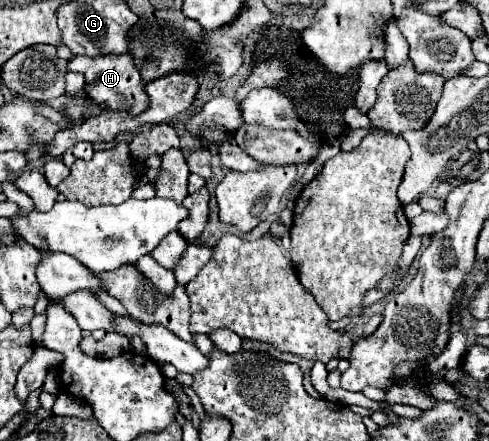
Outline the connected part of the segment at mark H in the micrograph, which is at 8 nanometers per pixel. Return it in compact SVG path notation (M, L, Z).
M129 54L99 56L99 58L75 56L69 62L69 70L81 72L85 76L85 90L89 92L89 98L95 100L99 106L139 116L149 104L149 98L145 96L145 84L141 84L141 74L137 72L137 68L133 68L133 58Z

